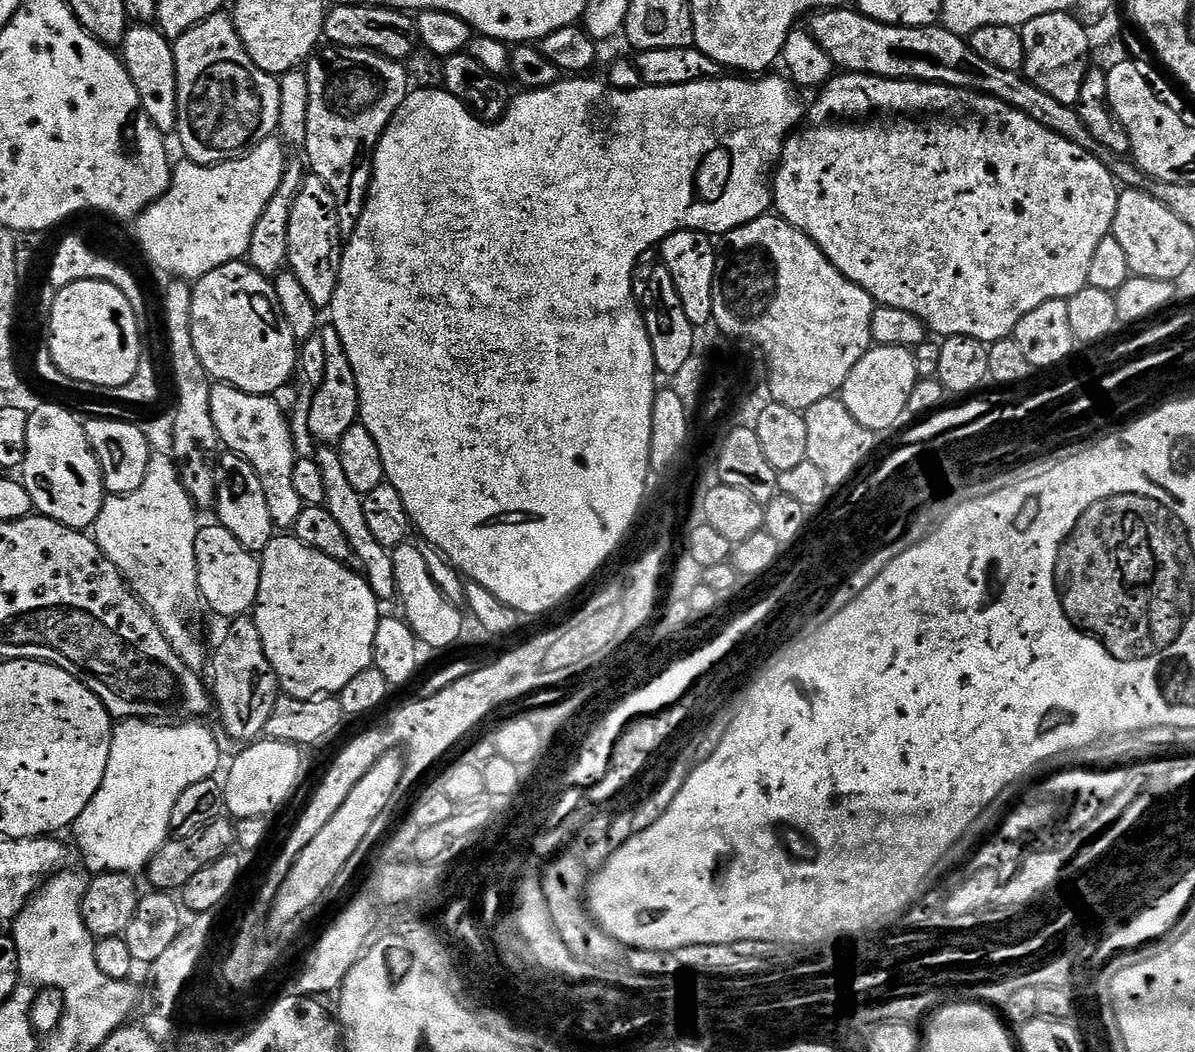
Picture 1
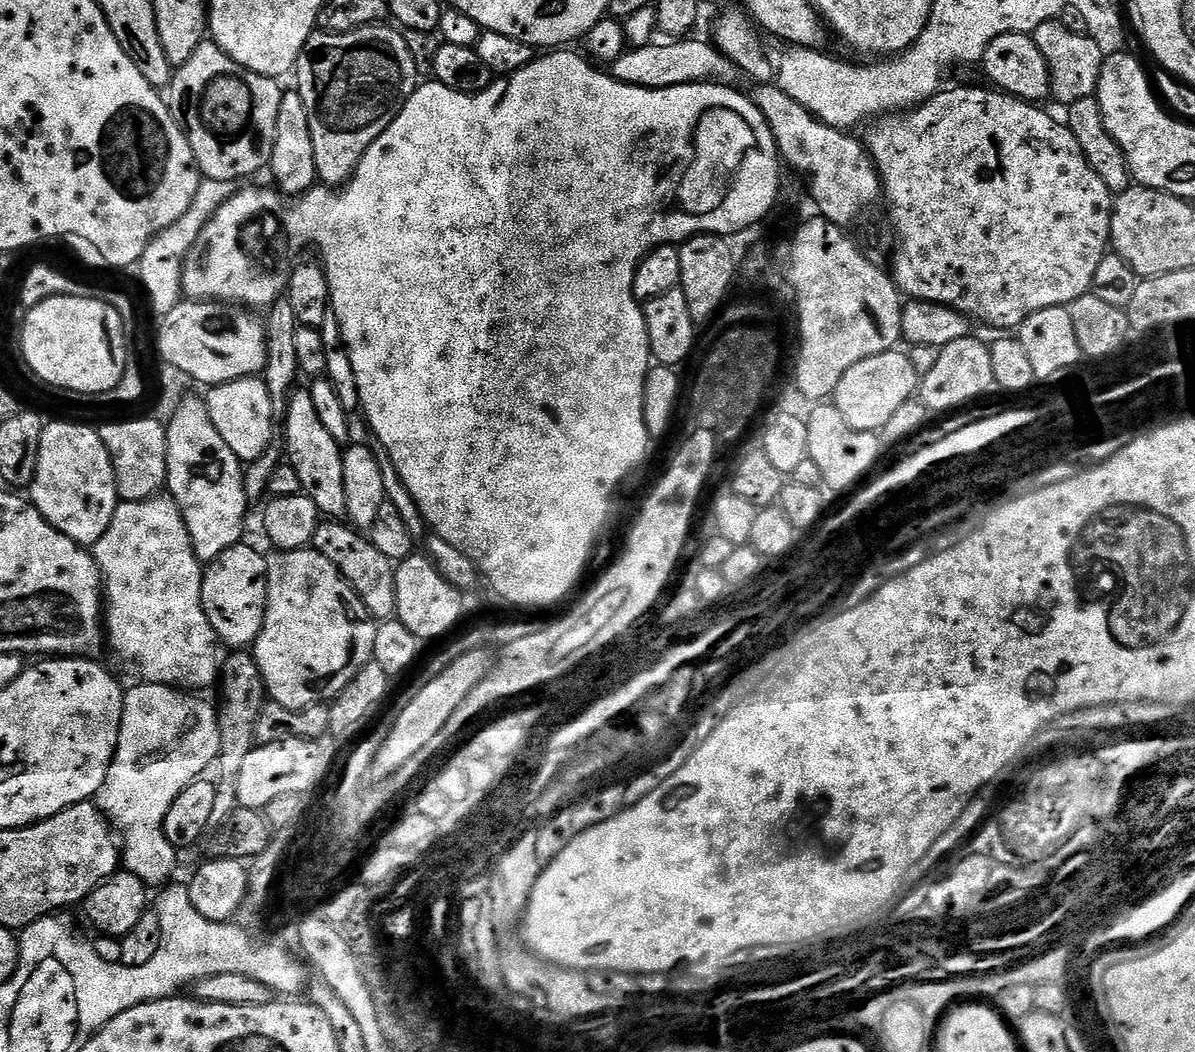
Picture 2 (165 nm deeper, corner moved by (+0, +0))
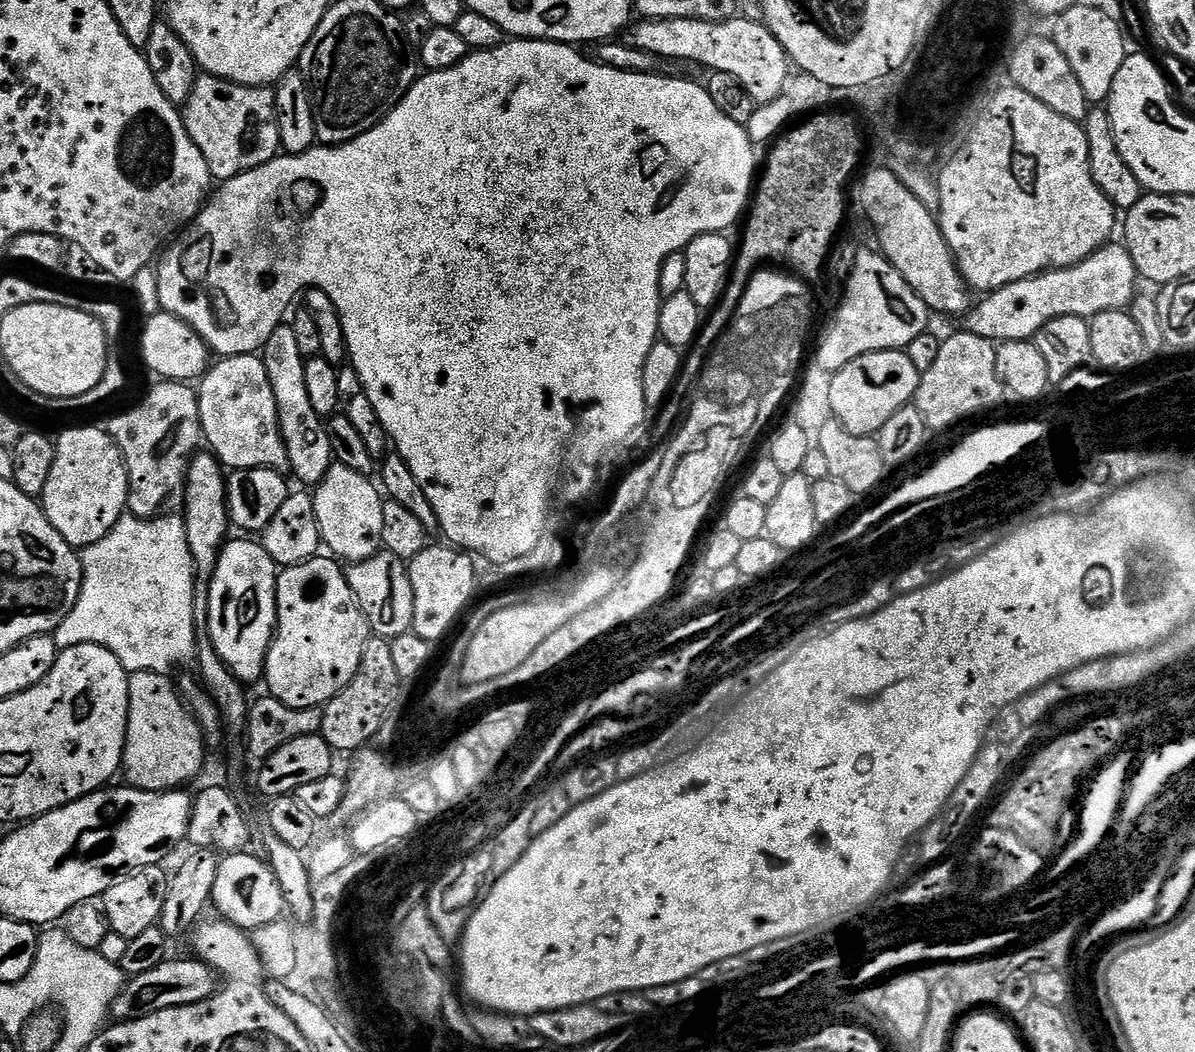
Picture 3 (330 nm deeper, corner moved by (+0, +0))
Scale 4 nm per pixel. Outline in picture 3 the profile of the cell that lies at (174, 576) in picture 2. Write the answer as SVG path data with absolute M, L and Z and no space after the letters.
M125 514L102 539L83 549L82 563L84 581L80 587L78 602L54 633L57 649L97 644L110 650L110 654L114 654L114 658L118 658L118 662L122 662L122 666L130 674L153 672L168 676L179 664L191 665L195 661L196 567L190 554L183 515L173 514L160 516L157 520L143 520Z

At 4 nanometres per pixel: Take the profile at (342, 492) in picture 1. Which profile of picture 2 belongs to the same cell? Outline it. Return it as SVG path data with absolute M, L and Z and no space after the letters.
M308 390L292 392L288 402L288 412L282 419L282 425L284 425L282 448L286 453L287 463L291 464L294 470L298 470L301 493L314 502L321 517L347 517L346 486L342 479L342 458L344 457L342 446L322 426Z

